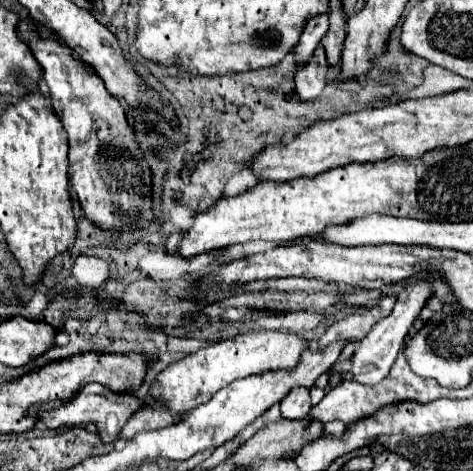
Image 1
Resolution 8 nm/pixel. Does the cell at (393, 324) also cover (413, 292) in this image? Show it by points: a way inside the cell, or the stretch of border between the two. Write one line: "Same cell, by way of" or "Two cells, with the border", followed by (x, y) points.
Same cell, by way of (403, 317)

